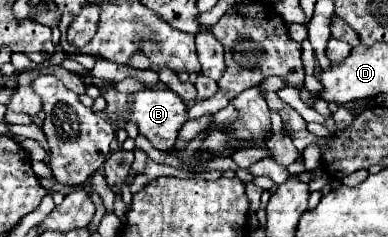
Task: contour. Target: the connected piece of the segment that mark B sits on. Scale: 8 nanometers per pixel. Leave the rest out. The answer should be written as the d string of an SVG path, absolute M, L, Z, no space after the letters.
M142 89L136 93L132 119L136 121L138 129L146 139L160 151L170 151L176 143L178 131L188 121L188 107L186 103L170 89Z

